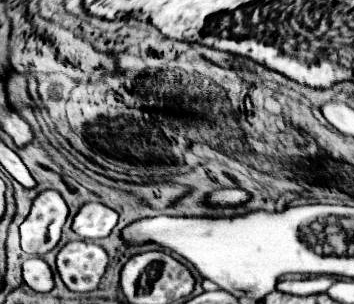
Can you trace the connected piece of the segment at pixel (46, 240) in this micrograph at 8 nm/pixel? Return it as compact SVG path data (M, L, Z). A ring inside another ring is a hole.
M44 191L36 197L30 215L20 225L22 249L28 255L44 255L60 241L60 229L66 223L68 207L60 193Z

